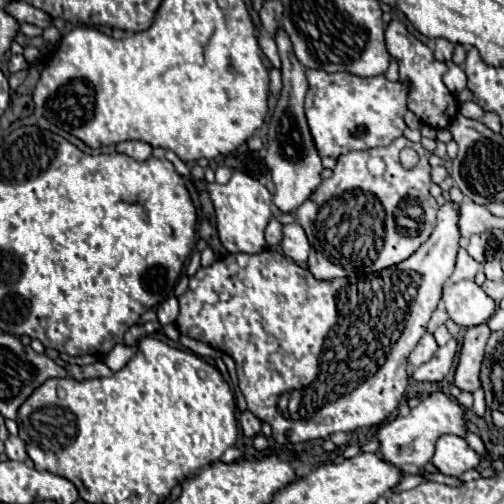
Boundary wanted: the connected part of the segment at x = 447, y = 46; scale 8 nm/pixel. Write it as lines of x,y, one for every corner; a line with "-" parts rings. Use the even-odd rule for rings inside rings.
444,38
436,40
434,58
436,58
438,62
450,62
450,60
452,60
452,54
454,54
454,44
452,44
452,42
448,42
448,40
444,40

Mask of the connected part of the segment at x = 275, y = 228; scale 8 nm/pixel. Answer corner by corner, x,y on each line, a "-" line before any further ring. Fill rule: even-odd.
272,218
266,226
266,242
270,248
278,248
282,242
282,224
276,218

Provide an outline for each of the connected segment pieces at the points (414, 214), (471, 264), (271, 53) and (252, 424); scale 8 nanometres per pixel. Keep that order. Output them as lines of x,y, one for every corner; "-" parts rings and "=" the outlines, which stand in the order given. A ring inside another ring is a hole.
400,136
390,146
372,148
366,152
348,152
338,158
332,170
334,174
328,180
322,180
322,184
312,192
312,196
296,210
298,224
304,228
312,246
308,268
318,280
332,280
338,276
356,278
362,274
378,272
406,260
422,242
428,240
436,226
438,212
438,204
428,192
432,186
428,164
430,156
432,152
428,152
422,144
414,144
408,138
-
406,146
414,148
420,158
418,164
410,170
406,170
398,158
400,150
=
460,248
460,250
458,250
458,258
456,258
456,268
454,268
450,280
452,280
452,282
464,280
464,278
474,280
476,272
478,272
478,266
480,266
480,264
478,264
464,248
=
258,32
258,40
260,40
260,46
262,46
262,52
268,56
268,60
272,62
272,66
280,70
280,56
278,56
278,50
276,50
274,40
268,38
268,36
264,36
262,32
=
248,410
240,414
240,426
242,426
244,436
248,436
248,438
252,438
252,436
256,436
260,432
260,420

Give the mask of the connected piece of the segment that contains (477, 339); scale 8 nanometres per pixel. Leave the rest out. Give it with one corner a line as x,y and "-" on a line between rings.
488,324
472,326
466,330
464,344
460,350
458,368
456,368
456,376
454,376
454,384
460,390
474,392
480,386
478,374
480,374
480,364
484,358
484,346
486,346
488,338
490,338

